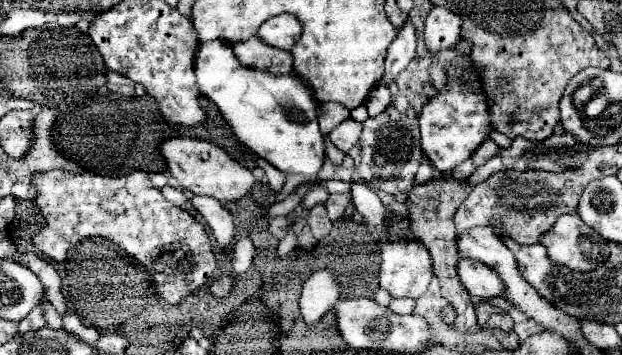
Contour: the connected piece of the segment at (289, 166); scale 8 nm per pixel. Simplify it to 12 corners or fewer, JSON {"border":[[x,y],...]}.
{"border":[[197,48],[201,94],[283,174],[315,176],[325,146],[297,76]]}

